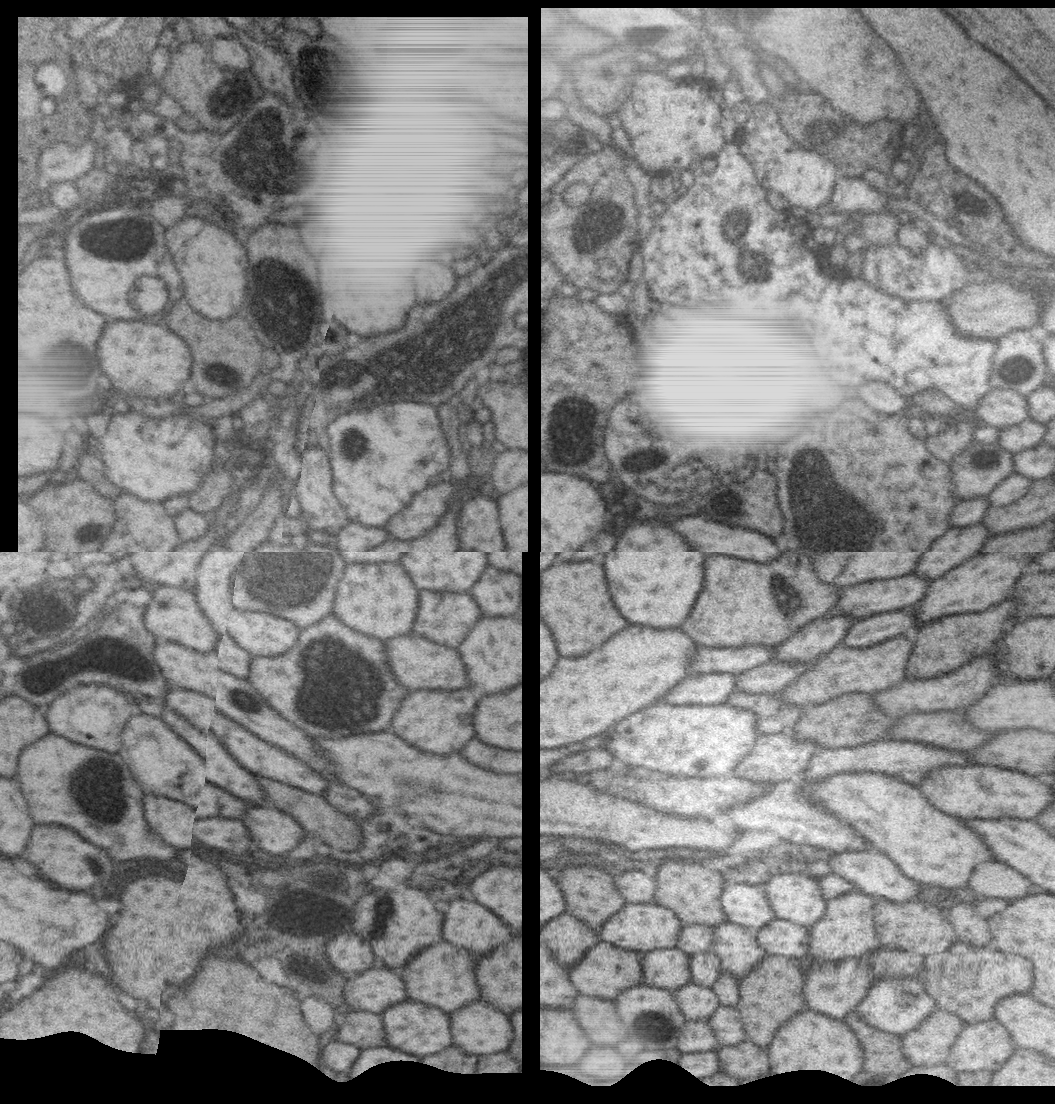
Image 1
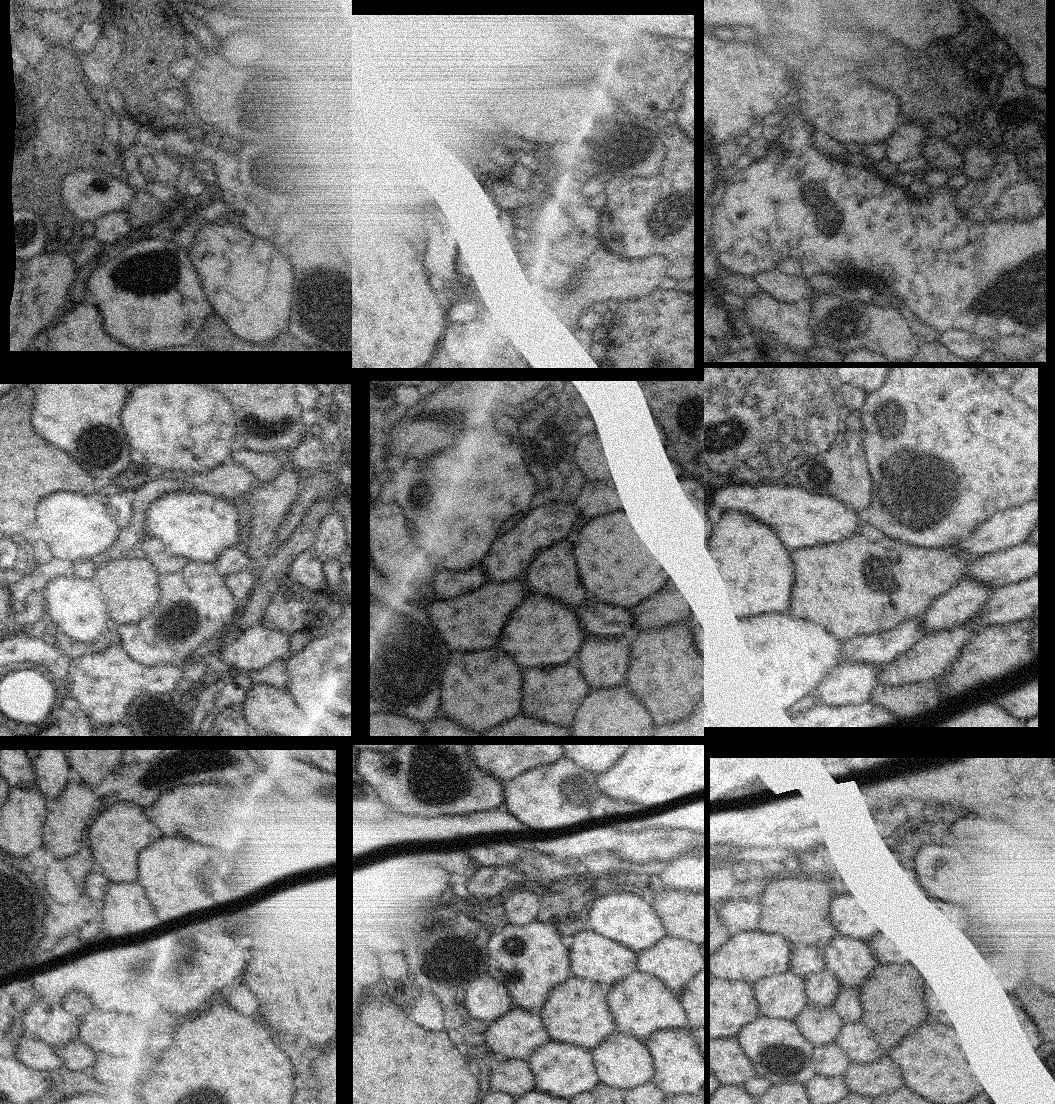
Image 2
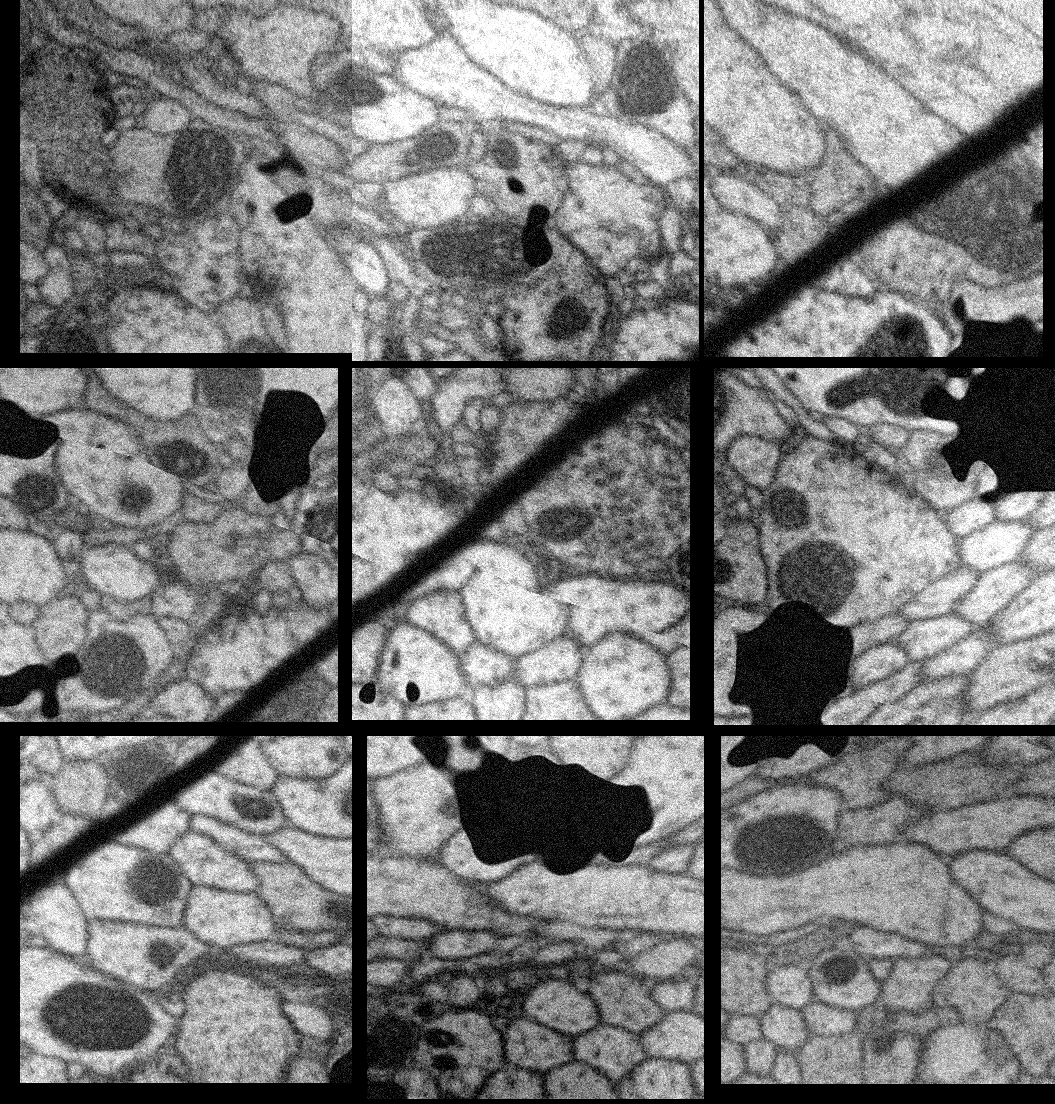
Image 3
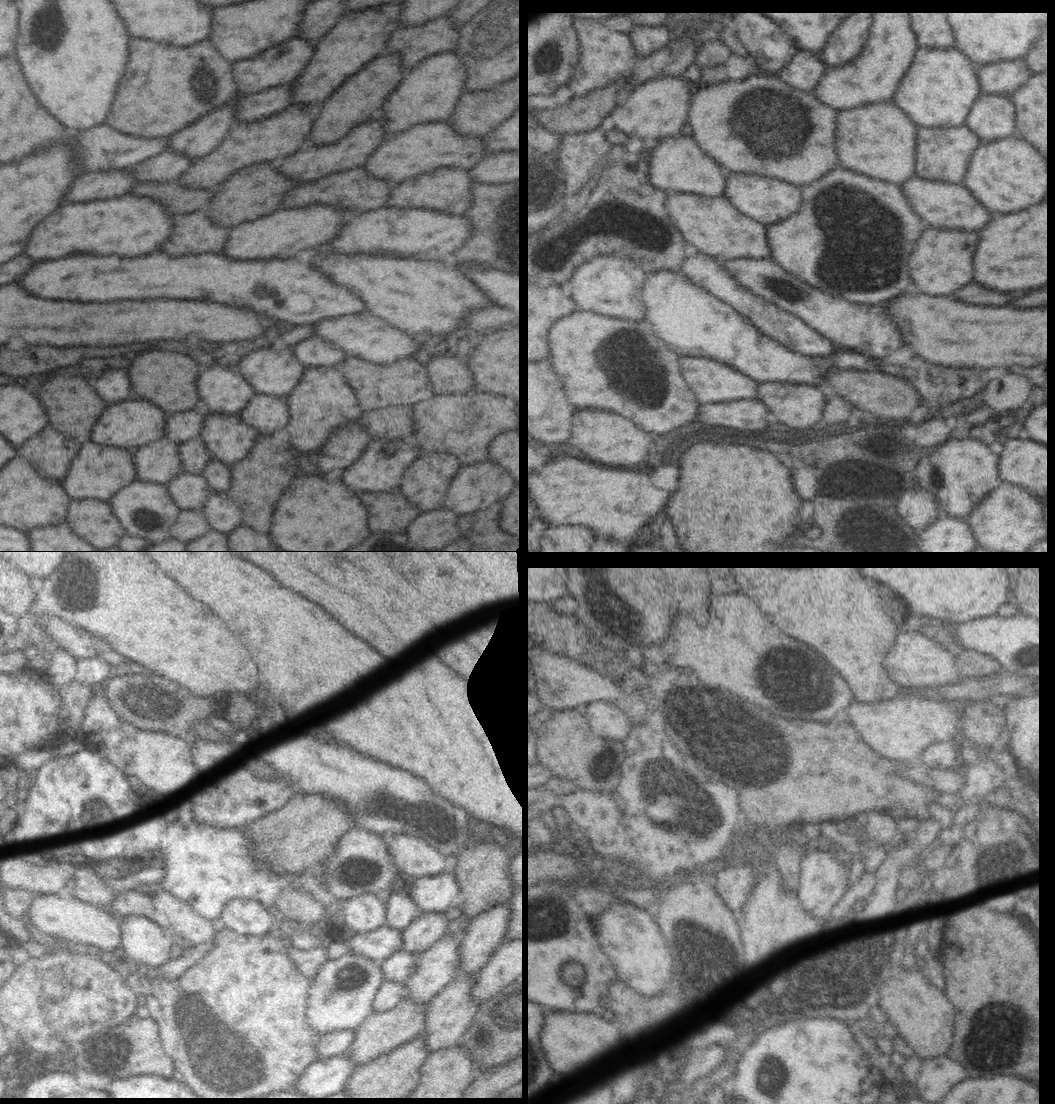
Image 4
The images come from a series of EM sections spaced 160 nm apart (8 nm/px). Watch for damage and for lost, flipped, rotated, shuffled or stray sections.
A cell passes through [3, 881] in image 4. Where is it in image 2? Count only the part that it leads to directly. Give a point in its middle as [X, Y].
[786, 289]

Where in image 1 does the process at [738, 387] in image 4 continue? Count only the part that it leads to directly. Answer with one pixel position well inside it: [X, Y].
[181, 827]

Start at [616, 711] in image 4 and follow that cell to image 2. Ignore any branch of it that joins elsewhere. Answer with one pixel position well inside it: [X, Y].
[245, 48]

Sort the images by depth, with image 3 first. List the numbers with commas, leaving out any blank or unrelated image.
3, 2, 1, 4

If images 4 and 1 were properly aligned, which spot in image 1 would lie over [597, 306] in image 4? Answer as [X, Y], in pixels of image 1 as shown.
[79, 734]

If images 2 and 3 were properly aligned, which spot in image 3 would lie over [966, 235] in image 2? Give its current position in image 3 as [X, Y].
[807, 318]

